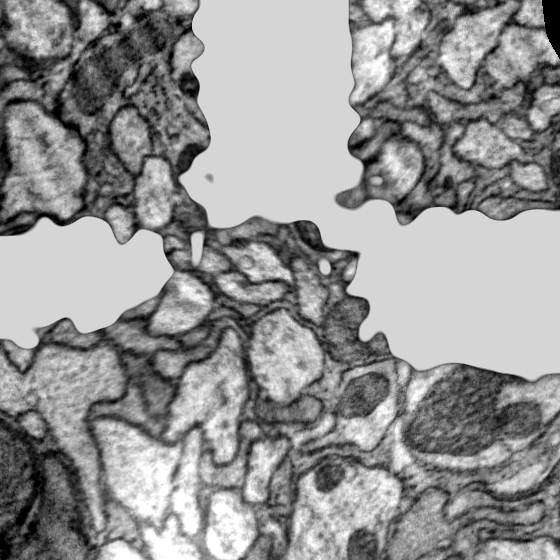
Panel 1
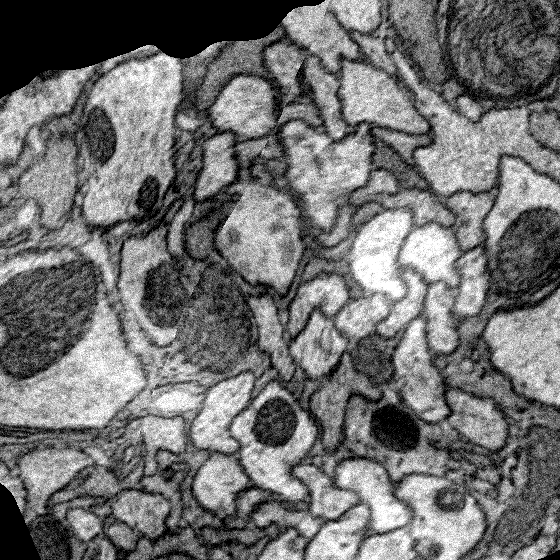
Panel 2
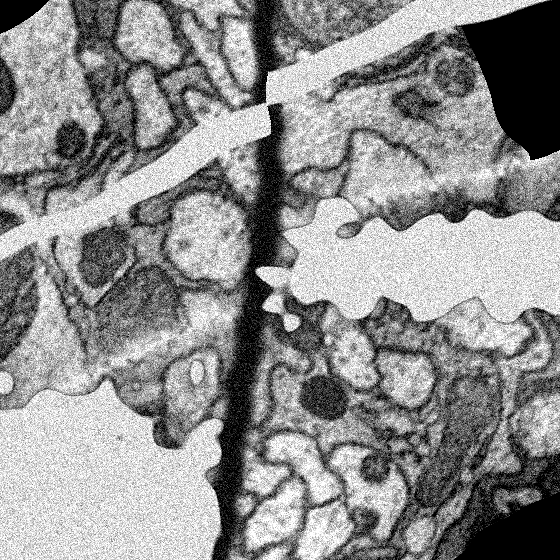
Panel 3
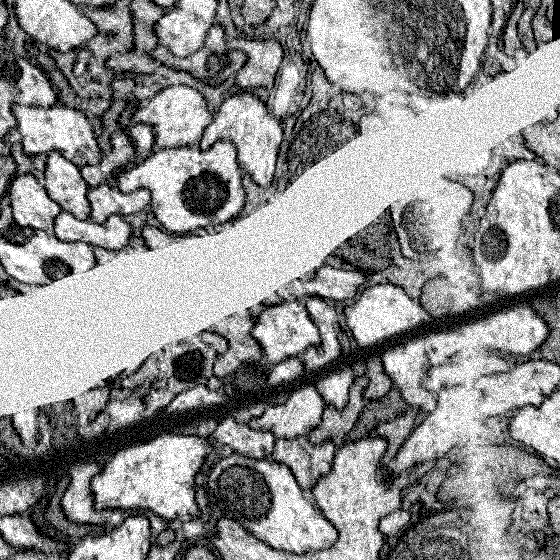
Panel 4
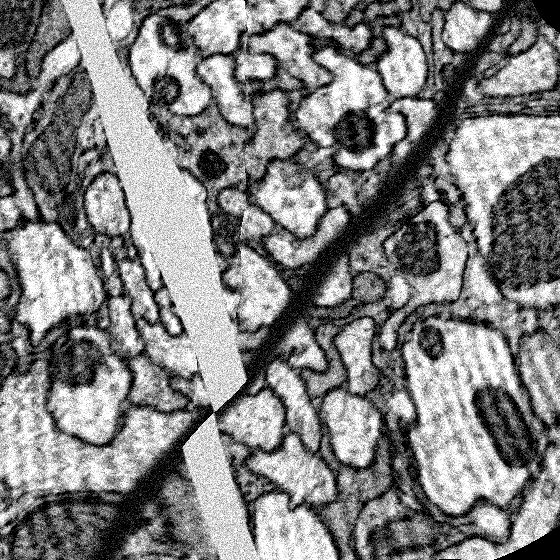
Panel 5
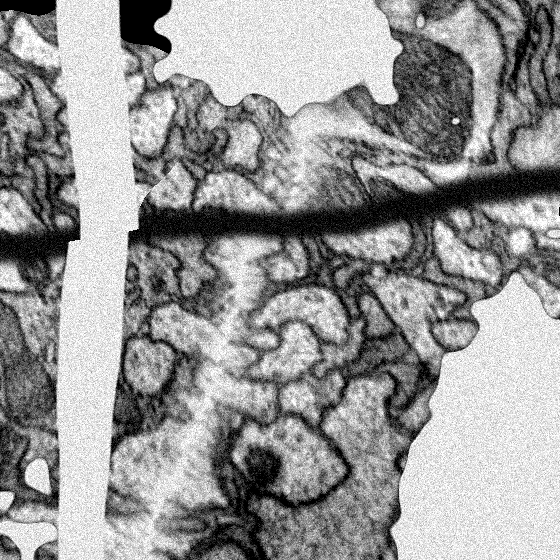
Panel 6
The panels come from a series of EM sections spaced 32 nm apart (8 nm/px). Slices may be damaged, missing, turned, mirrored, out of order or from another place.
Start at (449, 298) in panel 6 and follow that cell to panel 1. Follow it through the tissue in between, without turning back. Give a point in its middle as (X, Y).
(215, 390)

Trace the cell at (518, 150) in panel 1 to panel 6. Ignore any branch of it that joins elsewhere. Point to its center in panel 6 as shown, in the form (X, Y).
(146, 127)

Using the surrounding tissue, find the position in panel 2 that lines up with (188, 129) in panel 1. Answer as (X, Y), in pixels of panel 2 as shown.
(426, 461)

